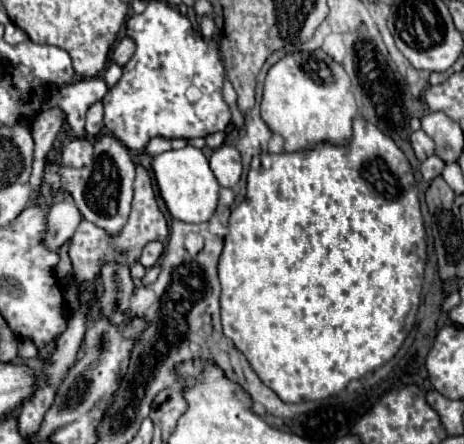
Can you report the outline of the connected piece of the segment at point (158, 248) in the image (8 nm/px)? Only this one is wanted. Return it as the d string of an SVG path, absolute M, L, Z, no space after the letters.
M151 241L151 243L147 243L147 245L143 247L143 253L141 253L141 257L139 257L139 263L141 263L145 269L149 269L149 267L153 267L153 265L159 261L161 253L163 253L163 243Z

